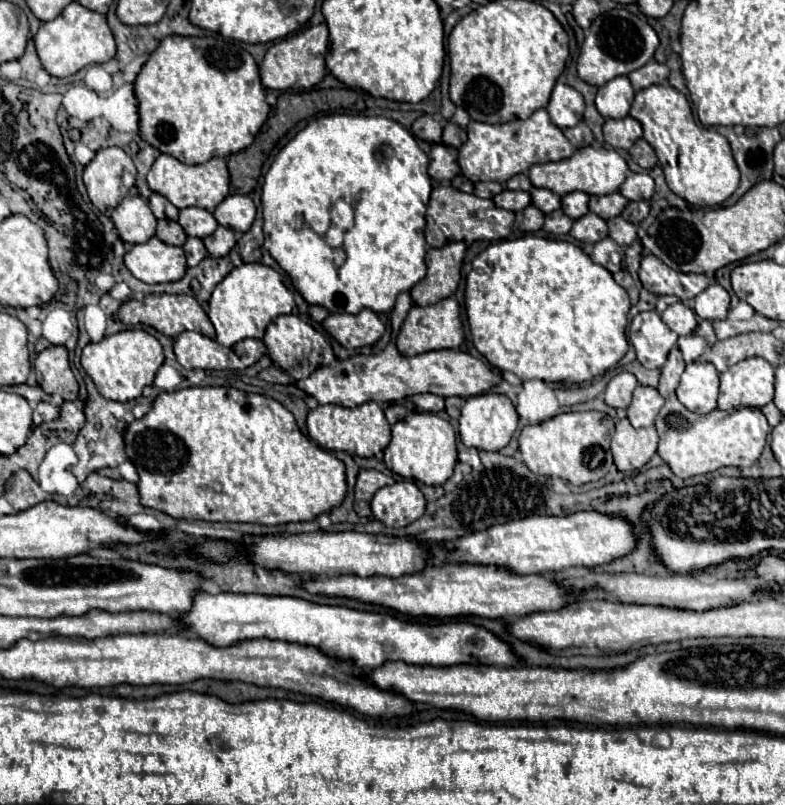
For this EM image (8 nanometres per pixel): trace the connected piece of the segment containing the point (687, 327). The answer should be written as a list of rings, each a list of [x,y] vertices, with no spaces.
[[[681,301],[669,305],[669,307],[661,313],[661,319],[663,319],[677,335],[689,335],[689,333],[693,333],[695,327],[697,327],[693,309],[687,307],[687,305],[683,305]]]

